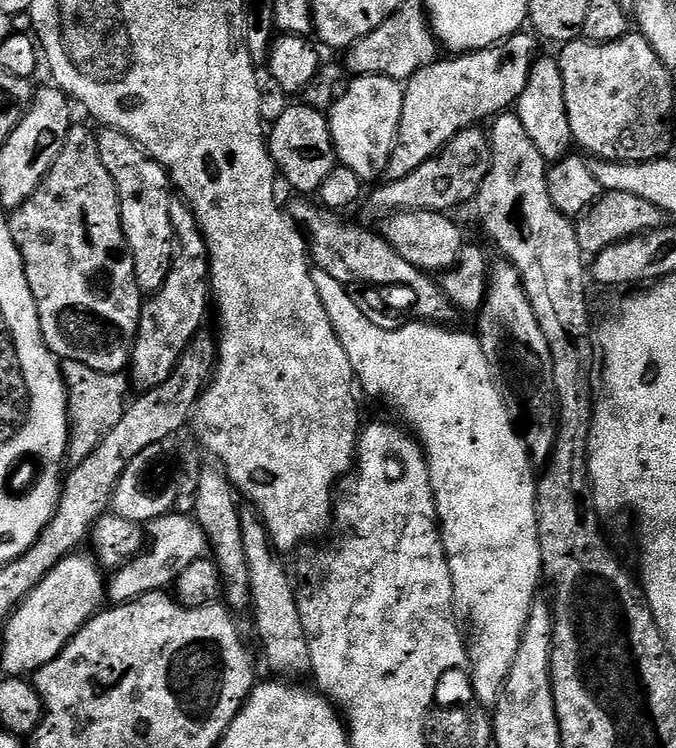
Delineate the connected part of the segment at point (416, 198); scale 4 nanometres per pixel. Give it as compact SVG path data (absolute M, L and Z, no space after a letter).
M483 127L467 128L455 136L449 144L432 156L414 174L406 174L406 178L388 180L381 183L367 197L368 204L376 212L391 214L405 210L426 210L427 212L451 213L451 208L459 204L475 201L478 190L486 178L492 161L492 141Z

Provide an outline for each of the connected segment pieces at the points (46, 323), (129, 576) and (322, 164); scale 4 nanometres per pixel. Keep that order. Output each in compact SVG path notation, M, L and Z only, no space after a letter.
M74 126L68 131L66 142L62 146L54 166L48 171L48 177L40 183L38 190L34 190L34 194L30 194L30 198L21 208L17 208L11 213L8 225L12 231L16 248L22 254L22 262L26 270L26 282L30 282L30 290L34 294L34 302L40 319L40 329L44 335L46 346L52 351L52 355L61 361L82 362L99 372L124 372L132 360L132 348L136 345L136 335L140 329L142 293L134 274L132 251L128 248L122 230L120 199L116 193L114 178L110 178L106 166L102 166L102 154L98 154L98 142L96 141L96 132L93 129Z
M173 510L162 518L154 518L146 525L150 543L139 556L132 557L128 563L111 573L106 584L106 596L113 605L129 604L139 596L151 592L159 592L175 585L176 580L190 566L190 562L198 562L205 555L208 539L191 515L183 516L180 510Z
M303 102L290 105L273 124L271 121L266 139L277 173L282 177L283 183L285 180L296 194L319 193L330 170L338 166L327 115Z

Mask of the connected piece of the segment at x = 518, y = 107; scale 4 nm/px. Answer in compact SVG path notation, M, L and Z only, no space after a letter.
M541 55L536 64L530 70L530 78L526 82L526 90L517 98L514 111L516 116L526 126L526 134L538 146L538 154L546 162L561 160L563 156L569 155L574 141L570 122L566 114L566 90L562 86L562 70L559 59Z

